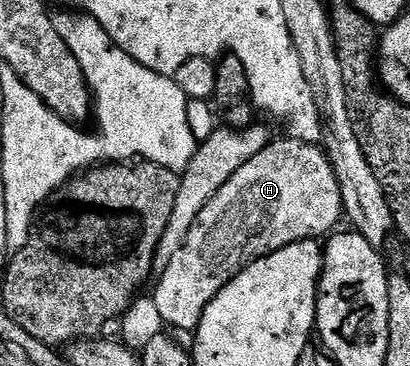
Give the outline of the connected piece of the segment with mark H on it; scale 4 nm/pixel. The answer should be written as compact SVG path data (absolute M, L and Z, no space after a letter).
M289 137L275 138L260 153L256 153L256 157L252 157L252 161L248 161L248 165L244 165L244 169L236 169L236 173L226 182L224 186L216 193L216 197L212 197L212 201L208 201L208 205L204 205L204 209L200 213L200 217L196 217L196 225L192 225L192 229L188 233L188 241L176 252L176 257L172 257L172 261L168 261L168 269L162 271L157 278L158 288L152 292L156 306L160 309L160 317L163 318L167 328L174 327L175 332L180 331L197 331L200 325L200 317L204 313L204 309L208 309L208 305L212 301L212 297L216 297L216 293L220 293L220 289L224 289L224 285L228 285L228 281L232 281L232 277L236 277L248 265L252 265L256 261L260 261L264 257L268 257L274 251L284 249L293 243L299 243L305 239L315 237L326 237L331 234L339 226L338 222L343 222L344 212L342 209L342 194L340 193L340 185L336 181L336 173L332 169L330 160L327 159L325 150L321 146L313 143L301 143L298 139Z

